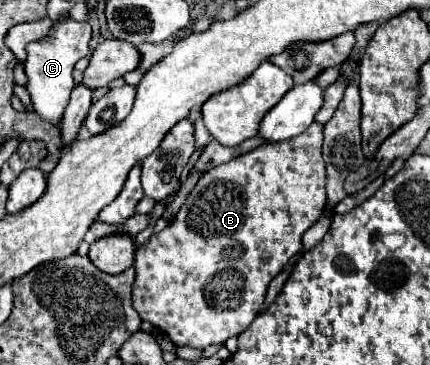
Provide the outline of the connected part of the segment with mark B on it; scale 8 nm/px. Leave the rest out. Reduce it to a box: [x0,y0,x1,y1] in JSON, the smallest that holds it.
[133,122,327,348]

